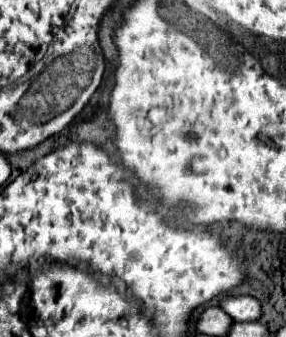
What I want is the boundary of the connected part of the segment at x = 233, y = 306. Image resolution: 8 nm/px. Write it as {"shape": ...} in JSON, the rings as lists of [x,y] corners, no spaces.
{"shape":[[[249,295],[227,297],[221,301],[221,307],[235,321],[257,321],[261,317],[261,303]]]}

